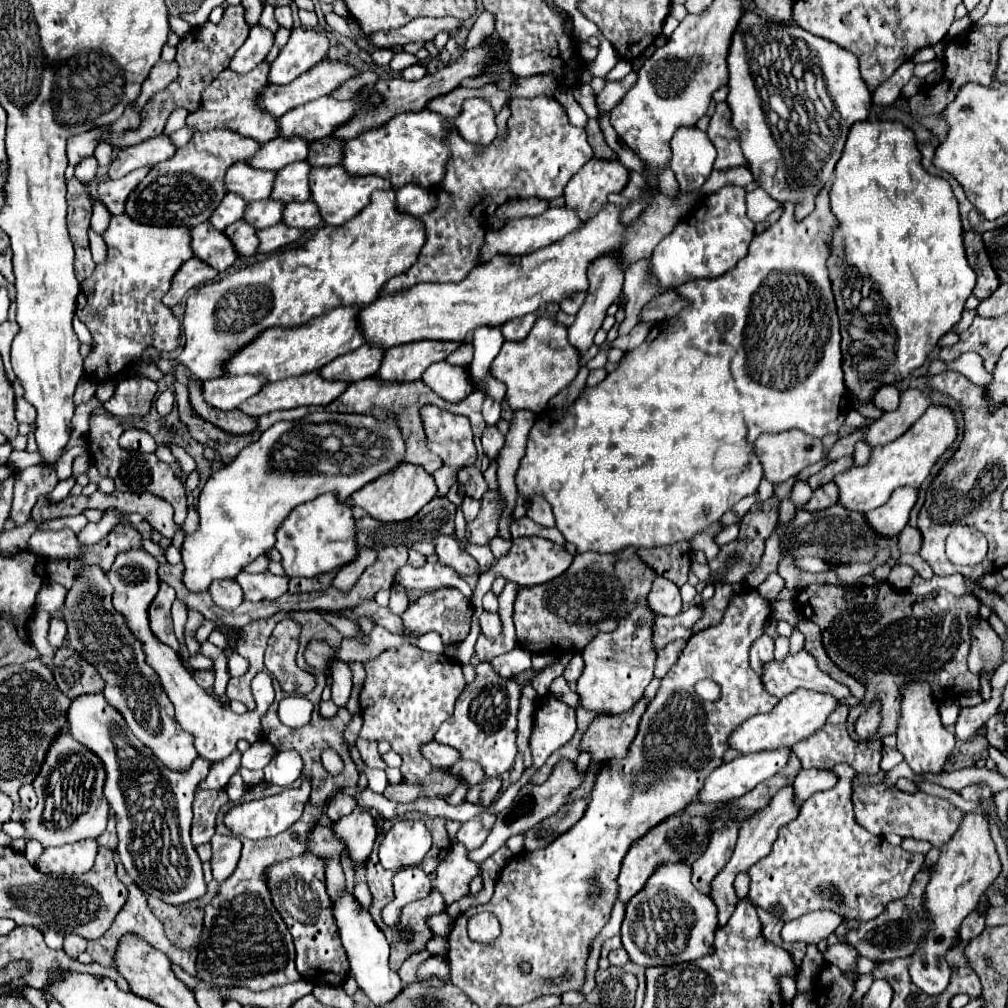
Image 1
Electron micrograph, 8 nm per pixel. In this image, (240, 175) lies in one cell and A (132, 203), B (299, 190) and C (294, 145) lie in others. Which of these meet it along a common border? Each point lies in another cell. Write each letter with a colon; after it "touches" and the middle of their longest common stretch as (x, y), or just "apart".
A: touches (226, 170)
B: touches (272, 185)
C: touches (259, 169)

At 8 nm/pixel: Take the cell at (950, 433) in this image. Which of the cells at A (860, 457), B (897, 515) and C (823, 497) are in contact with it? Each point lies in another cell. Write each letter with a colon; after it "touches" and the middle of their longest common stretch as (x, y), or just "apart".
A: touches (867, 461)
B: touches (891, 495)
C: touches (837, 490)

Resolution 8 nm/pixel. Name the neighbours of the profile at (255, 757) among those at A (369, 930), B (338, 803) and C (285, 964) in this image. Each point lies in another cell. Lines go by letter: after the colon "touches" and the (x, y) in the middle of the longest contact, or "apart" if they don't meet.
A: apart
B: apart
C: touches (271, 742)

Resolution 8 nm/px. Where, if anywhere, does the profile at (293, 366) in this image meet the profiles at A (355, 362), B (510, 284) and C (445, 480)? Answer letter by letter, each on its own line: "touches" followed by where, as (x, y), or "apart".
A: touches (338, 356)
B: touches (359, 326)
C: apart

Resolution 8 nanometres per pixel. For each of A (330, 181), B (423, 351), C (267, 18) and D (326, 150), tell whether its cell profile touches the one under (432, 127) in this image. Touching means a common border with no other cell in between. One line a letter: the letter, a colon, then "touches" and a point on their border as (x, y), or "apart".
A: touches (365, 175)
B: apart
C: apart
D: touches (341, 152)

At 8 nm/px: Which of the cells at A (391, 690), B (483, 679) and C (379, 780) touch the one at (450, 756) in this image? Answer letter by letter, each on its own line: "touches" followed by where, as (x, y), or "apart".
A: touches (428, 759)
B: touches (449, 745)
C: apart

